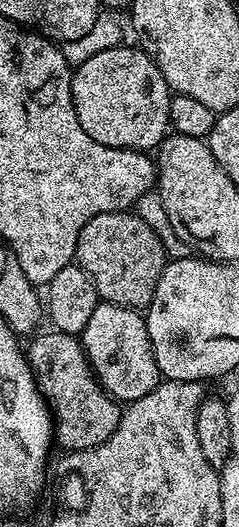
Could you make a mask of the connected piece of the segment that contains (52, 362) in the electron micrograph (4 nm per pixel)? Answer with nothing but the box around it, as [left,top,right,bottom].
[25,332,123,451]

